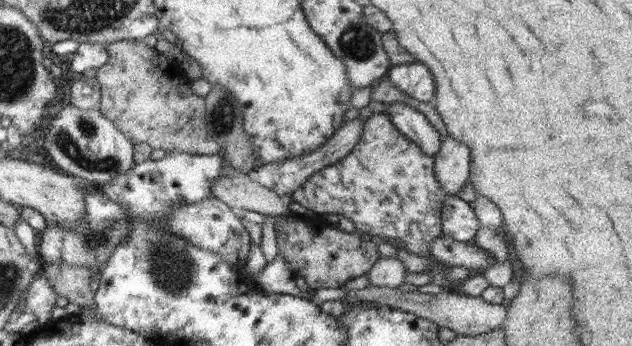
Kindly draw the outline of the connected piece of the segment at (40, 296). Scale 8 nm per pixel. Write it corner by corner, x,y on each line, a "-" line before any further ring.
43,270
32,280
25,294
25,305
27,311
36,315
36,321
46,324
51,317
52,309
56,305
57,293
48,285

